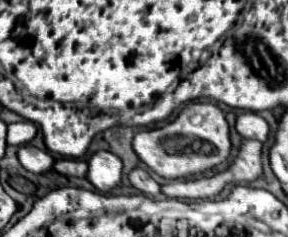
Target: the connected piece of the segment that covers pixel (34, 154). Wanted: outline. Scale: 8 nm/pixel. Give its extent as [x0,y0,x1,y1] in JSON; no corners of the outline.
[19,145,55,173]

